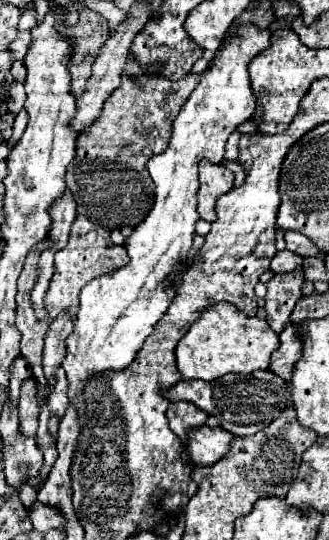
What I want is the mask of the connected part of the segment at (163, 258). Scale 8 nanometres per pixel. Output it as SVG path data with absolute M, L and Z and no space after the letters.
M243 25L235 35L225 37L223 51L211 61L211 69L201 77L201 83L175 117L169 147L147 161L147 171L155 183L155 203L143 223L125 239L131 261L89 281L81 291L75 329L67 339L67 357L61 363L69 381L69 401L79 417L83 417L85 409L83 391L87 381L101 371L127 369L175 297L177 277L187 269L185 259L199 219L195 201L199 189L197 163L201 159L209 159L211 163L223 161L227 137L239 123L251 119L255 97L247 65L259 51L269 47L269 35L267 29L261 31L255 25Z

